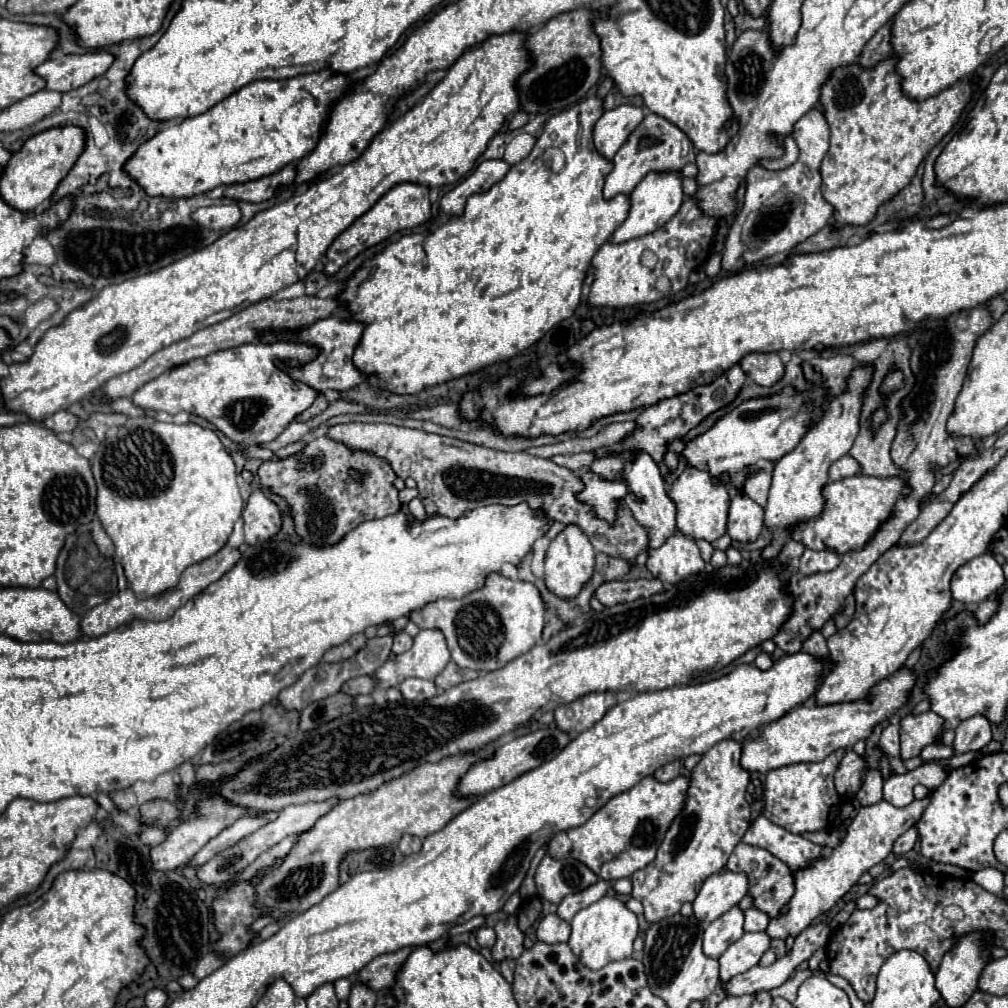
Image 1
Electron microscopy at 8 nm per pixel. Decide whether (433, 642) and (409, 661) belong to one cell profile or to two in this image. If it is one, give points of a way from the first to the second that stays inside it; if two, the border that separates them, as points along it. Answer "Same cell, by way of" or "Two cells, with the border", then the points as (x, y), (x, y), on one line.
Same cell, by way of (417, 656), (410, 663)

